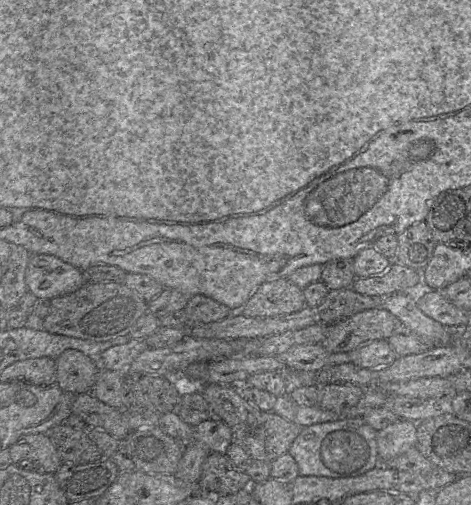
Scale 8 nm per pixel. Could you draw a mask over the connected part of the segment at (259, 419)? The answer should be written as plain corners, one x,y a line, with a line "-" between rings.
261,411
254,420
231,430
233,443
243,447
254,460
270,463
288,452
301,427
273,411

